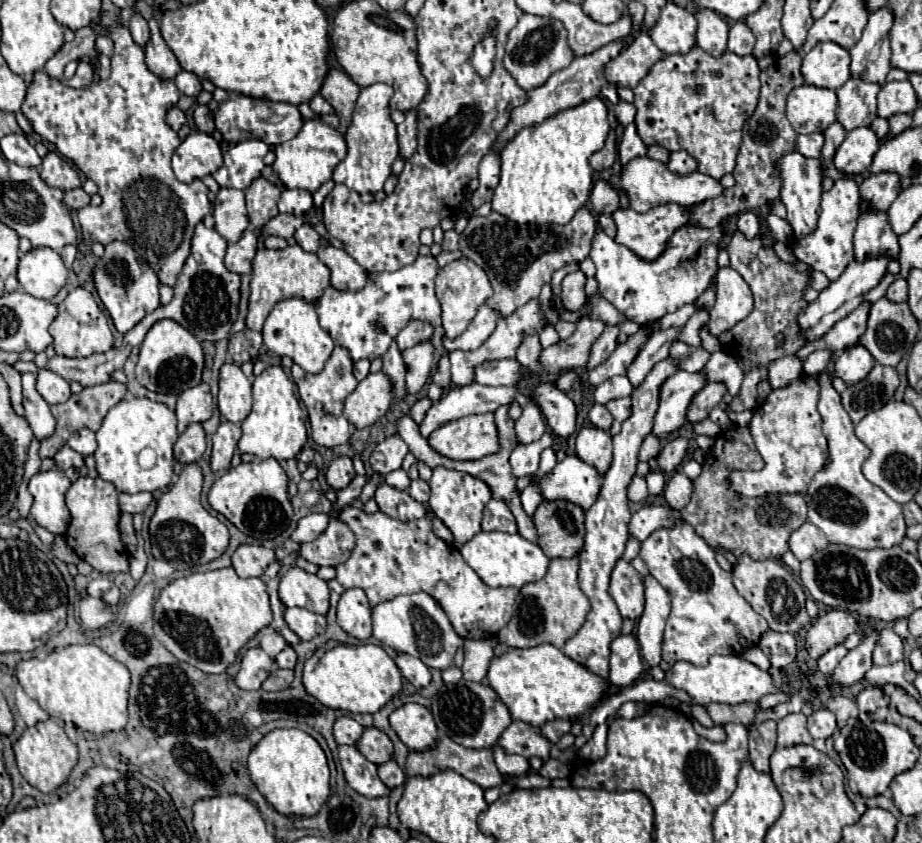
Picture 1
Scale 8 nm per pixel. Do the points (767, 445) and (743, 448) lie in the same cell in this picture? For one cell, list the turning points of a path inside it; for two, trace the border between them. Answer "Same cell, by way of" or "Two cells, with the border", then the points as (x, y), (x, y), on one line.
Two cells, with the border (748, 426), (755, 446), (762, 456), (762, 470), (733, 472), (731, 474), (731, 488), (744, 497), (763, 497), (770, 493), (799, 493), (804, 495)

